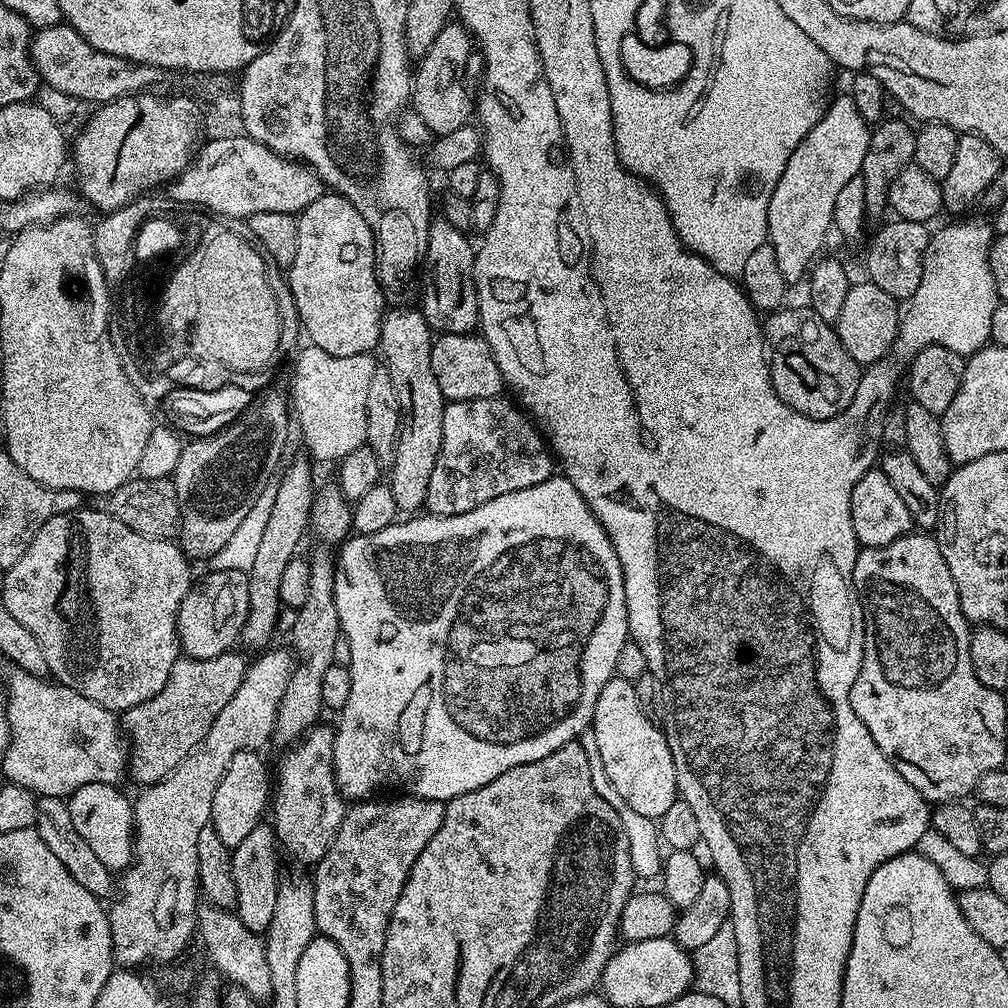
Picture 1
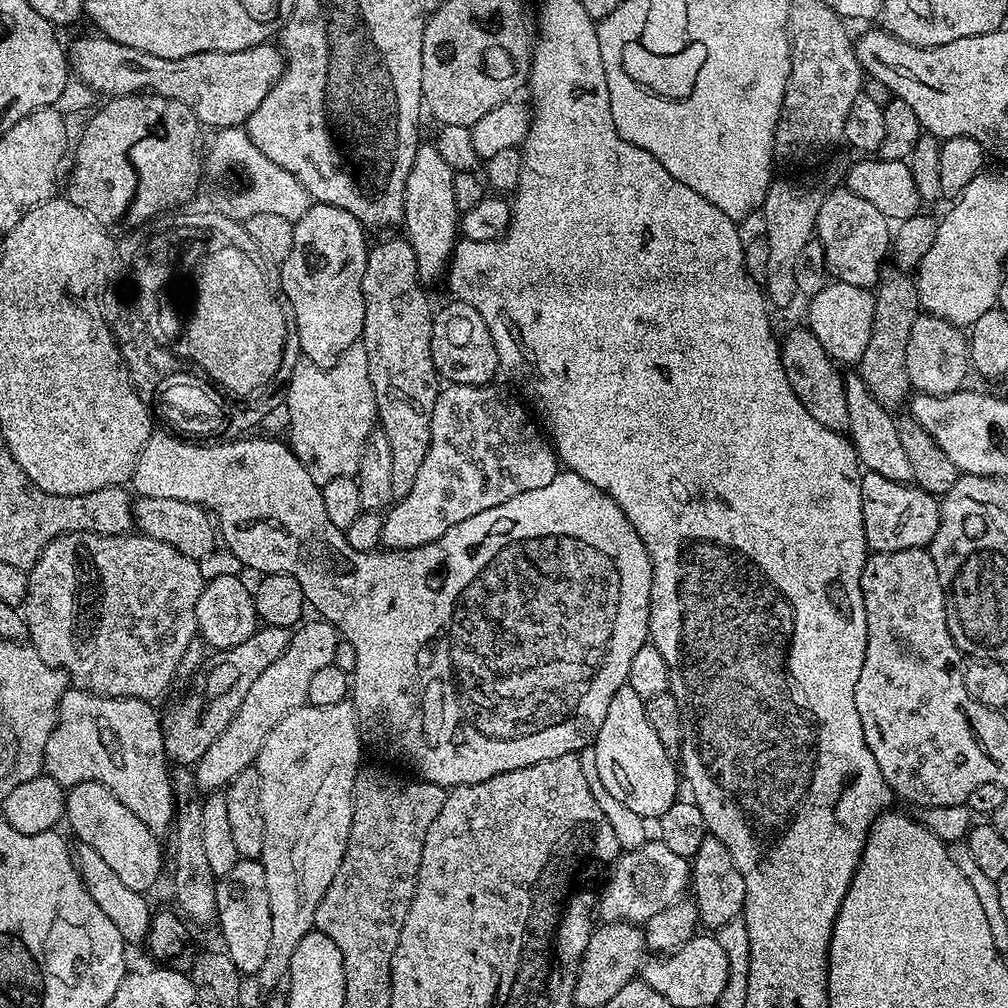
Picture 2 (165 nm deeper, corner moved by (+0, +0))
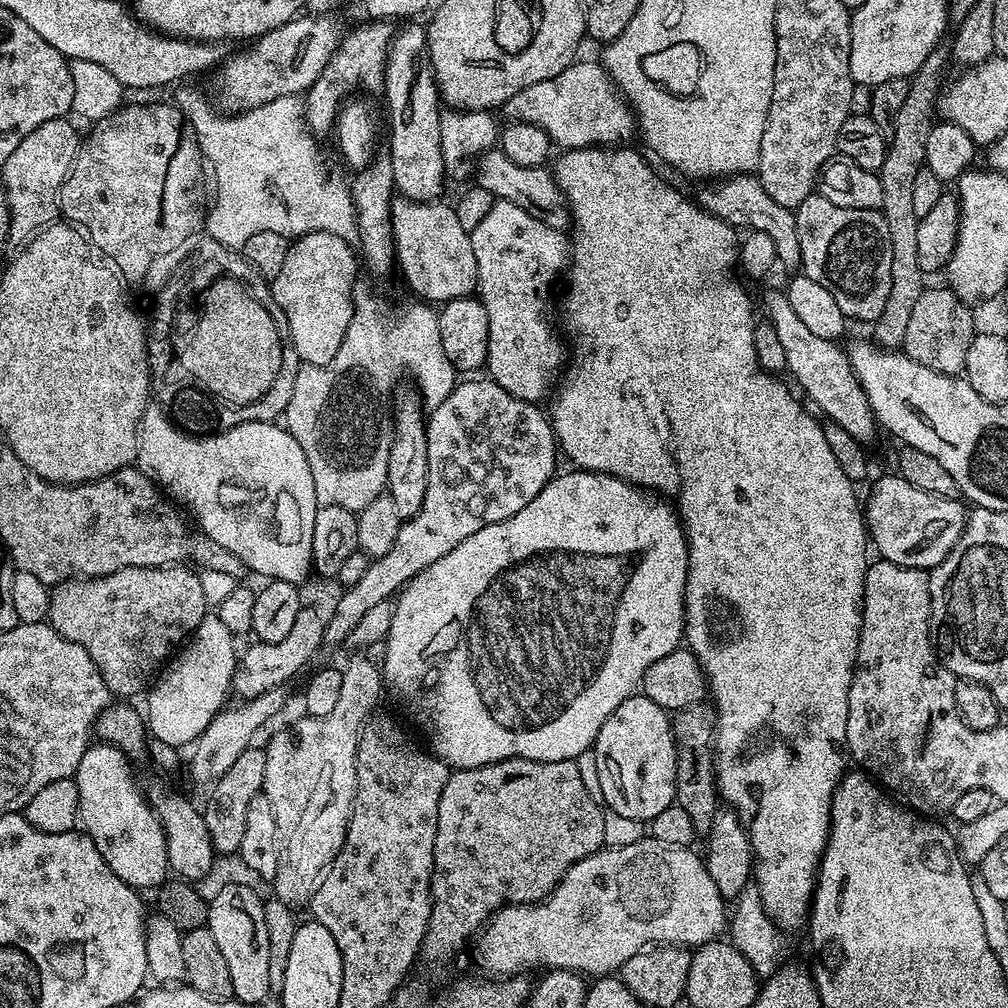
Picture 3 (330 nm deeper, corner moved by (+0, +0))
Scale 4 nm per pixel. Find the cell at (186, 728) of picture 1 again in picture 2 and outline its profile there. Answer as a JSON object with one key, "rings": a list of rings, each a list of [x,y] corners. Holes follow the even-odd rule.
{"rings":[[[260,626],[246,642],[238,642],[238,646],[223,649],[220,656],[212,665],[207,665],[208,673],[205,676],[195,677],[196,685],[181,698],[177,704],[172,704],[162,716],[164,726],[164,754],[169,761],[177,765],[195,766],[210,750],[210,745],[222,730],[230,724],[238,706],[246,698],[250,686],[274,658],[278,658],[290,646],[293,629],[279,628],[278,626]]]}

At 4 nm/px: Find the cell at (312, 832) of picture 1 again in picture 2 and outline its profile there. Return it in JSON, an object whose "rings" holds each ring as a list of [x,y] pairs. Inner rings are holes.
{"rings":[[[351,699],[337,702],[335,706],[314,706],[307,703],[303,708],[294,710],[290,714],[286,714],[286,718],[282,718],[282,722],[278,722],[278,726],[274,726],[274,730],[270,730],[270,738],[266,738],[262,750],[258,754],[255,762],[255,770],[260,776],[260,805],[262,806],[262,822],[264,823],[264,833],[262,834],[262,854],[259,856],[261,866],[266,870],[266,886],[267,893],[270,894],[270,910],[271,910],[271,936],[269,953],[262,962],[262,966],[254,974],[254,980],[257,980],[259,986],[272,992],[279,989],[288,977],[290,959],[294,956],[298,943],[315,927],[318,902],[325,896],[326,890],[330,886],[330,882],[334,882],[334,874],[338,874],[338,866],[342,866],[342,858],[348,849],[348,839],[350,838],[350,826],[352,825],[352,791],[354,790],[354,782],[356,781],[356,773],[362,767],[360,761],[360,728],[362,721],[356,716],[356,708],[352,704]]]}

